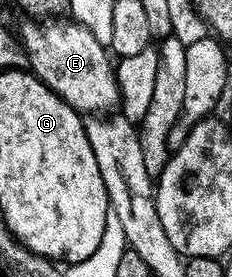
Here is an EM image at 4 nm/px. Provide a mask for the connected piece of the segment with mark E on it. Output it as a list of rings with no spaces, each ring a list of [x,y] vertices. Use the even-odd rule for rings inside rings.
[[[27,20],[23,26],[21,45],[23,53],[27,55],[27,66],[30,73],[48,86],[53,93],[61,96],[80,112],[111,112],[120,105],[118,81],[115,78],[115,69],[112,55],[108,47],[103,46],[93,32],[89,32],[79,22],[74,20]]]

